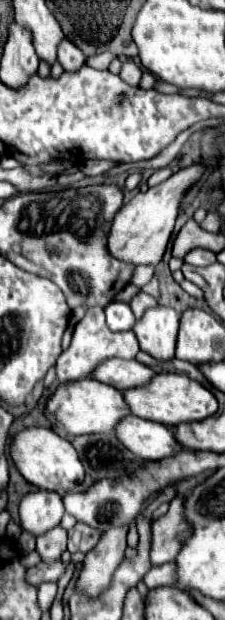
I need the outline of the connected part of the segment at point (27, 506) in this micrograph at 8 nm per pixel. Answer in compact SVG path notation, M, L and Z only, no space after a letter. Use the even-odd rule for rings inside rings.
M29 492L19 504L21 528L33 534L35 538L43 536L47 530L57 526L63 514L65 510L57 492Z

